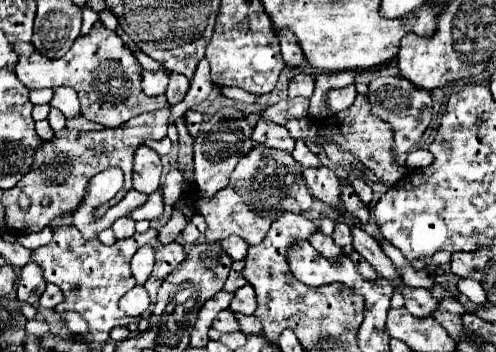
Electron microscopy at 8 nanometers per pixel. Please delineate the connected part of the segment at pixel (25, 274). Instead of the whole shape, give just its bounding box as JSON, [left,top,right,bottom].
[17,261,45,305]

